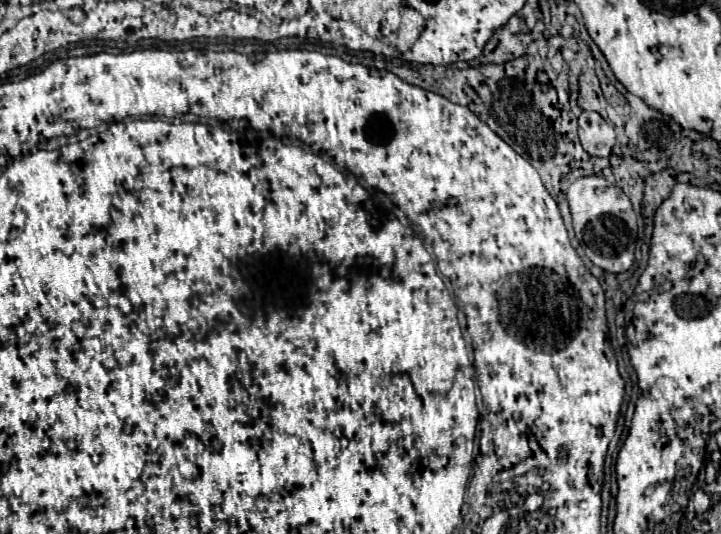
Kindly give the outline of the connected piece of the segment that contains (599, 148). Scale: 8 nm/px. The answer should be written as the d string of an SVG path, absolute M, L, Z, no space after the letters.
M584 111L578 117L578 135L588 155L610 157L610 151L614 147L614 129L598 113Z

